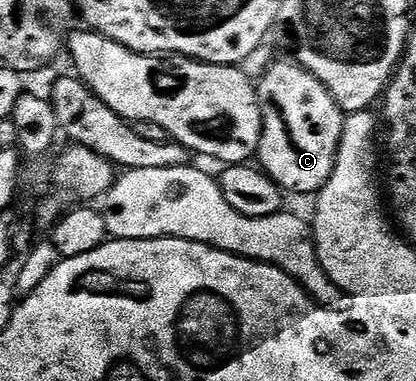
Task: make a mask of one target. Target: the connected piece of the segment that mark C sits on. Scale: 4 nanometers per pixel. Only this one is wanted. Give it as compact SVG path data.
M295 60L279 61L269 66L256 85L256 97L260 100L262 118L258 165L281 190L316 195L328 182L336 166L336 152L340 146L346 114L316 76L306 72Z

